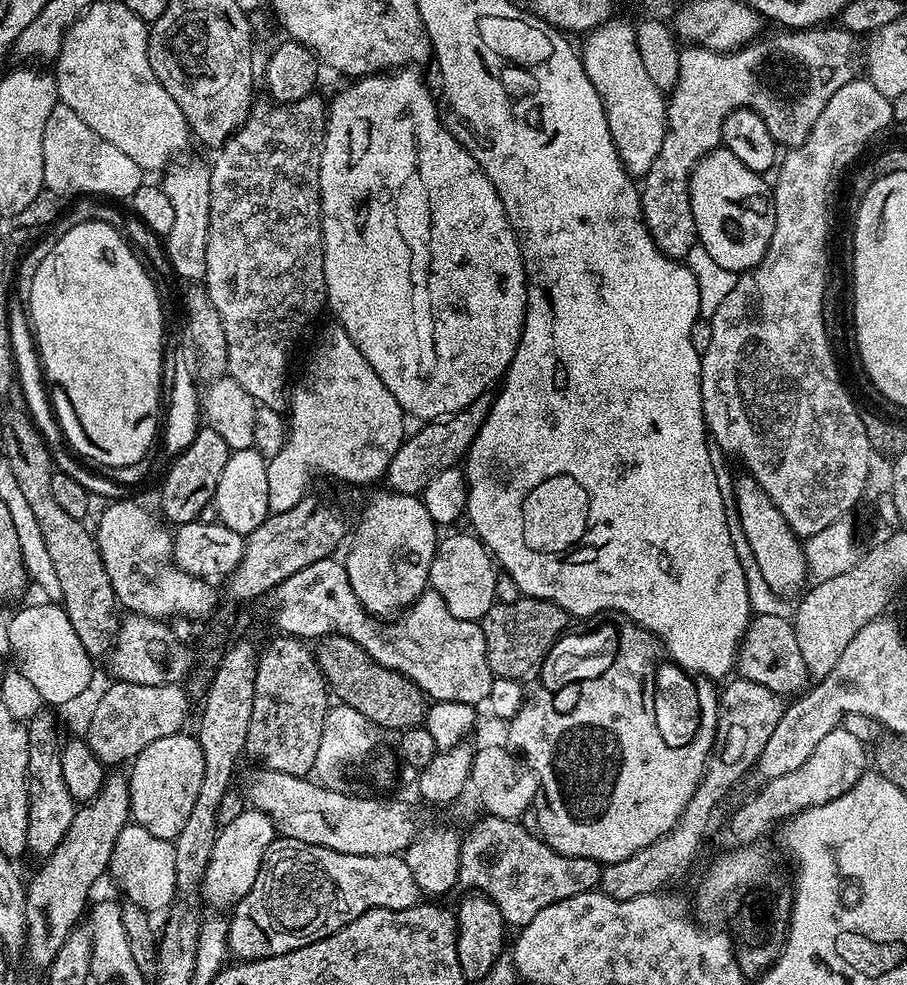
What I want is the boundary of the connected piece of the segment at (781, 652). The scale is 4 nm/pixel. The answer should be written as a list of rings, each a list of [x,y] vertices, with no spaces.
[[[753,615],[740,640],[740,648],[736,651],[735,671],[741,672],[739,675],[749,685],[764,688],[777,696],[787,697],[788,692],[795,693],[803,689],[809,683],[810,677],[806,662],[802,662],[802,649],[798,647],[793,621],[784,616]]]

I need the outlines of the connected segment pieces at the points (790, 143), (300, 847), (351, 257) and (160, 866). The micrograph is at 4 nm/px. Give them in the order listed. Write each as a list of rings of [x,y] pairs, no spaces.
[[[817,26],[799,30],[780,30],[777,33],[777,36],[761,35],[735,52],[712,52],[709,48],[699,46],[681,47],[678,58],[678,82],[672,87],[670,99],[667,101],[668,113],[662,150],[658,150],[658,158],[650,162],[650,170],[646,170],[639,185],[644,224],[648,227],[648,233],[655,238],[658,250],[662,250],[662,254],[666,254],[671,260],[683,261],[684,255],[692,247],[697,247],[688,180],[692,177],[696,163],[707,152],[713,152],[721,147],[720,135],[726,114],[730,114],[735,108],[754,110],[754,114],[758,114],[762,122],[766,122],[766,130],[776,140],[777,145],[785,149],[797,148],[810,134],[814,122],[818,122],[818,114],[822,114],[826,102],[830,102],[832,95],[857,75],[857,37],[845,28]]]
[[[278,836],[266,850],[262,866],[250,890],[233,907],[232,918],[228,920],[229,953],[239,961],[277,957],[291,950],[312,945],[342,926],[349,924],[362,914],[376,909],[409,909],[421,903],[422,893],[414,874],[404,858],[392,855],[342,854],[329,847],[313,846],[297,839]]]
[[[404,66],[399,70],[361,76],[353,79],[349,83],[352,85],[349,88],[342,89],[327,105],[328,121],[324,124],[324,149],[320,155],[320,233],[324,239],[324,277],[326,278],[326,290],[328,291],[327,307],[330,312],[332,308],[333,314],[336,315],[335,323],[343,328],[344,335],[350,337],[354,342],[354,346],[358,346],[358,350],[362,350],[362,358],[366,358],[366,362],[370,362],[370,366],[374,366],[374,374],[378,374],[378,378],[382,378],[382,382],[386,382],[386,390],[390,390],[390,394],[394,394],[394,398],[398,398],[398,406],[402,406],[404,413],[409,417],[417,416],[420,422],[427,422],[447,418],[454,415],[458,410],[470,406],[470,402],[474,402],[478,397],[485,395],[489,391],[488,387],[492,383],[495,385],[507,372],[524,329],[524,313],[528,311],[528,278],[524,274],[524,259],[520,253],[520,244],[516,240],[514,230],[506,218],[504,207],[490,182],[490,178],[486,178],[482,166],[478,166],[478,162],[474,162],[474,158],[469,152],[456,141],[454,134],[450,134],[450,130],[446,130],[446,126],[440,121],[438,100],[433,89],[431,92],[424,85],[423,78],[416,72],[419,71],[415,67]]]
[[[130,822],[118,834],[112,850],[110,876],[120,883],[131,903],[142,906],[149,914],[163,913],[176,899],[176,875],[174,874],[175,843],[154,838],[150,830]]]

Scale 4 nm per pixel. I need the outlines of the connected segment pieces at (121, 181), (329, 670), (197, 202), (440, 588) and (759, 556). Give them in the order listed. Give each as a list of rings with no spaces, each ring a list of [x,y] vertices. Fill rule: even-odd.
[[[59,102],[54,110],[50,110],[50,118],[46,118],[46,134],[42,134],[42,170],[45,189],[61,194],[101,192],[104,196],[130,198],[146,180],[144,169],[130,158],[130,154],[122,154],[118,146],[110,146],[110,142],[94,134],[70,106]]]
[[[330,635],[315,647],[316,663],[326,680],[331,695],[344,705],[358,710],[379,729],[388,728],[401,732],[419,727],[427,712],[428,698],[416,683],[398,671],[390,670],[362,650],[356,642],[344,635]]]
[[[188,160],[185,164],[176,162],[163,173],[162,186],[174,206],[174,226],[170,234],[166,237],[168,244],[168,254],[166,260],[172,264],[173,270],[181,281],[188,282],[203,281],[206,274],[206,246],[208,245],[208,230],[210,224],[210,174],[211,167],[207,163],[203,164],[200,160]]]
[[[471,531],[456,532],[439,541],[436,545],[436,553],[430,562],[430,574],[428,582],[431,591],[437,592],[446,602],[450,614],[454,618],[466,618],[477,622],[484,616],[493,604],[495,598],[495,582],[498,575],[498,565],[492,558],[492,553],[477,536]]]
[[[747,474],[737,475],[734,480],[735,519],[740,522],[740,529],[750,546],[750,554],[762,570],[762,578],[777,594],[792,592],[808,576],[808,564],[804,560],[804,545],[801,537],[795,536],[774,502],[758,486],[754,477]]]

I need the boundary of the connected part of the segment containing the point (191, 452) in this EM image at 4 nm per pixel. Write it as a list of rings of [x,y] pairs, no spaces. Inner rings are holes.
[[[204,426],[197,431],[193,441],[174,456],[173,464],[164,476],[164,485],[160,488],[159,511],[169,525],[188,524],[201,515],[200,511],[207,504],[209,507],[215,501],[218,478],[222,478],[222,470],[226,467],[229,455],[225,439],[209,426]]]

